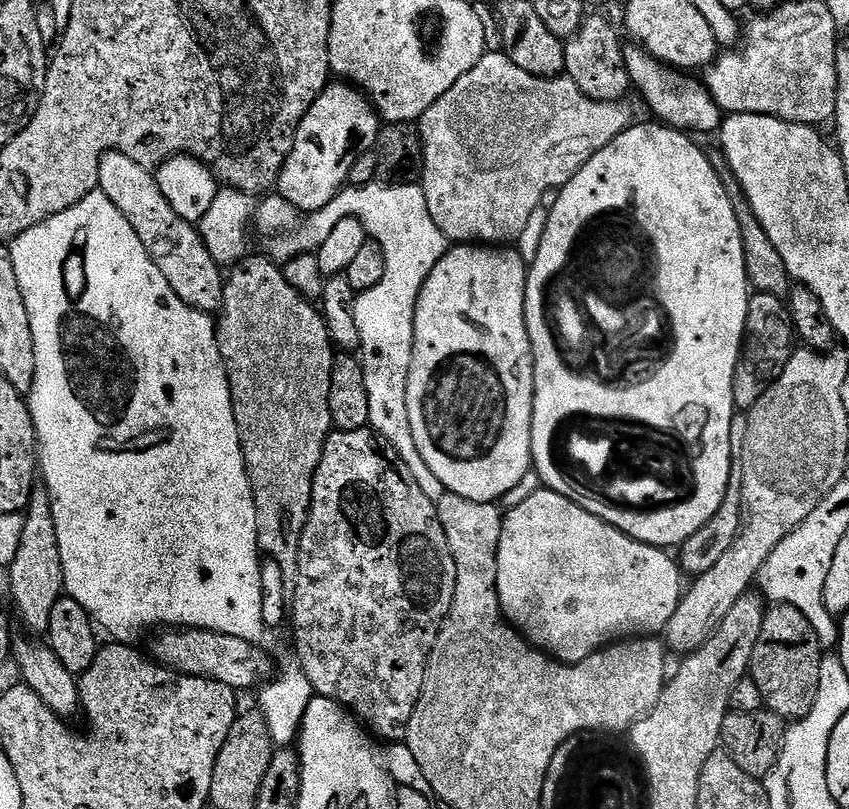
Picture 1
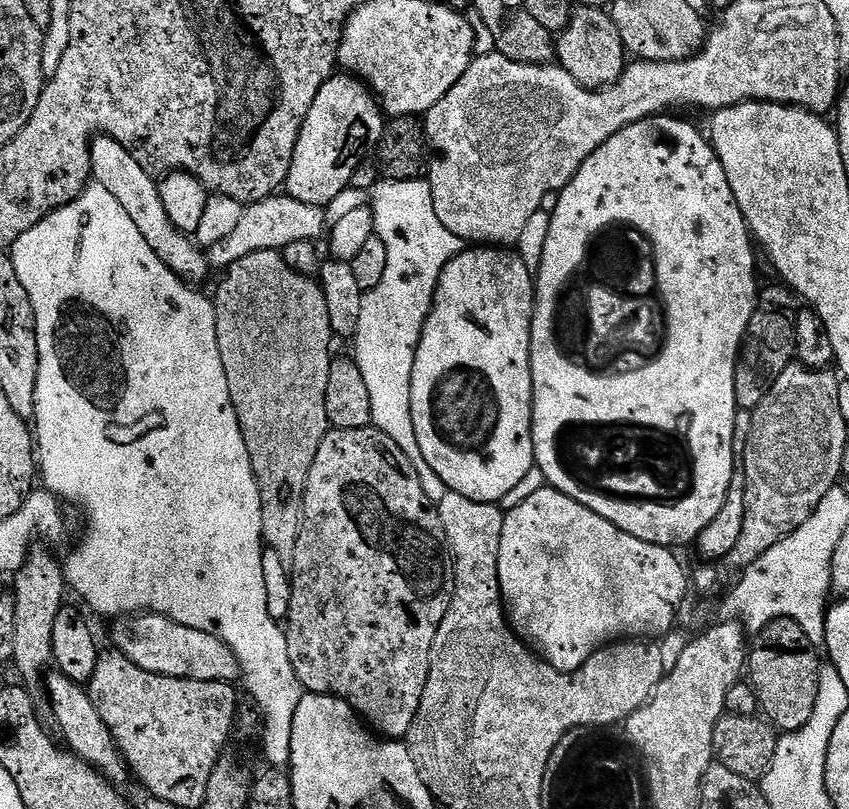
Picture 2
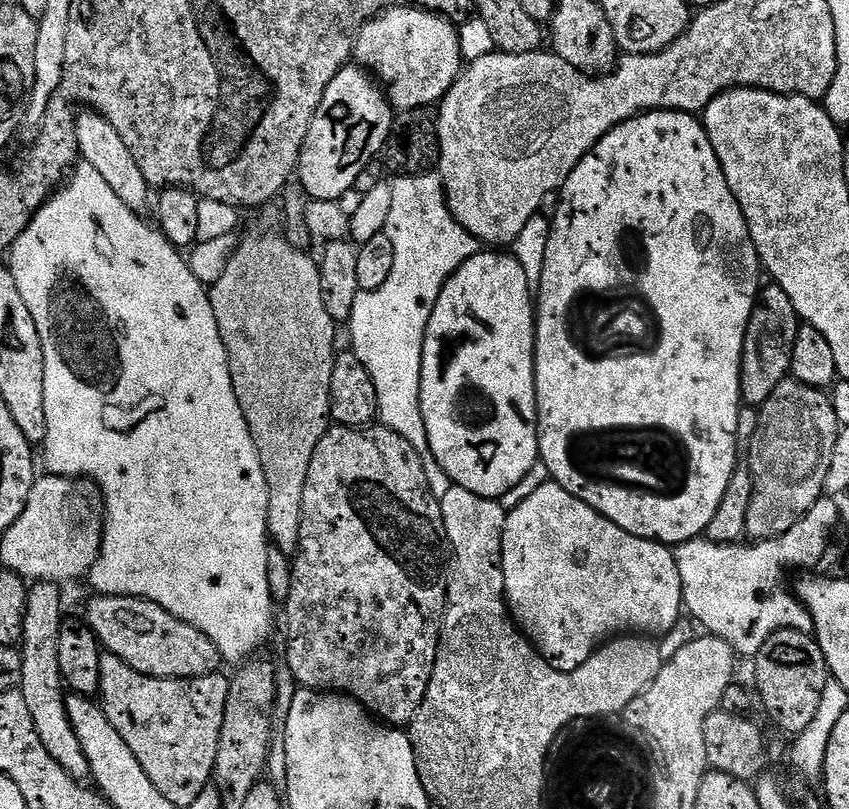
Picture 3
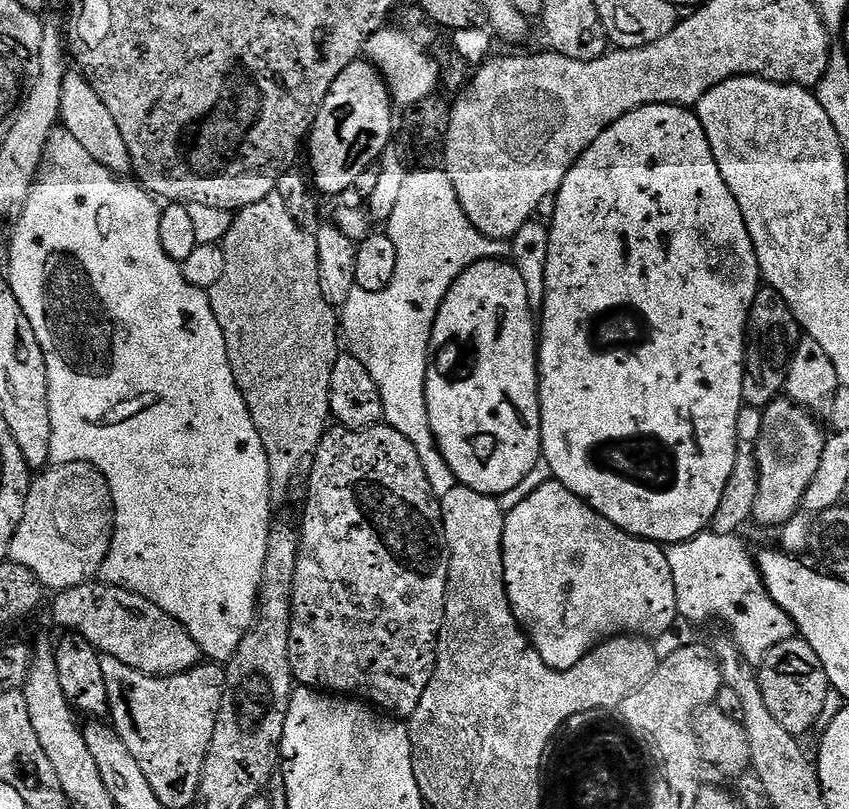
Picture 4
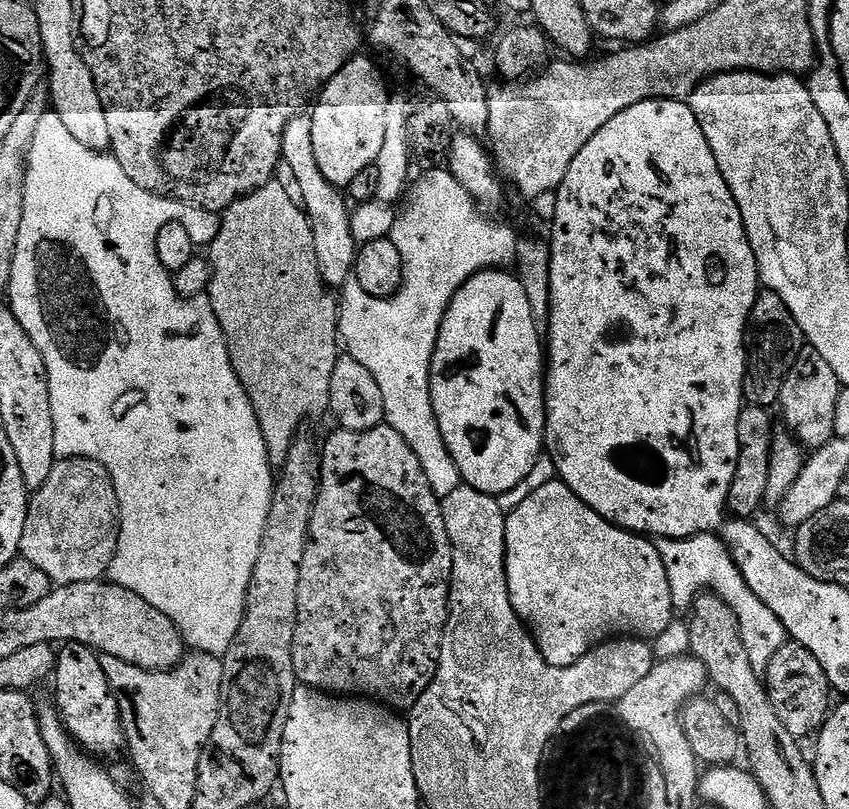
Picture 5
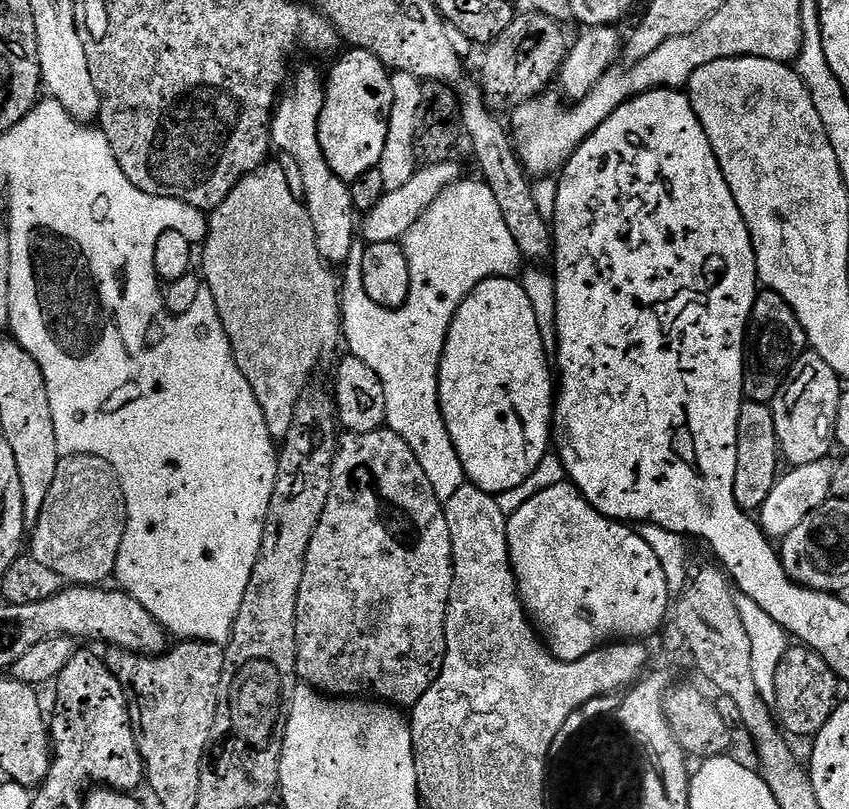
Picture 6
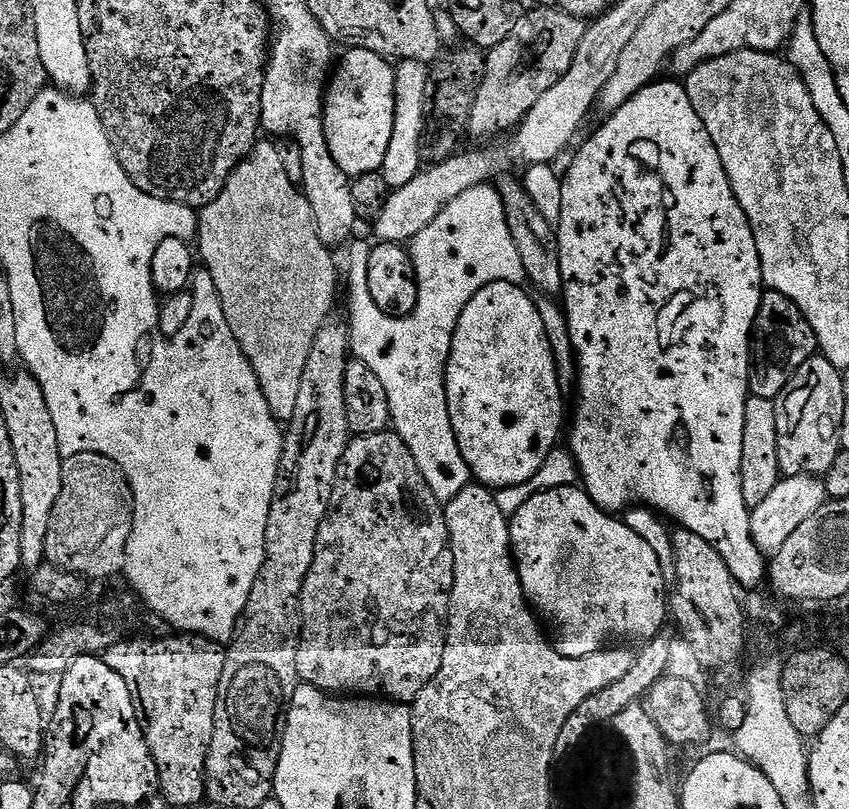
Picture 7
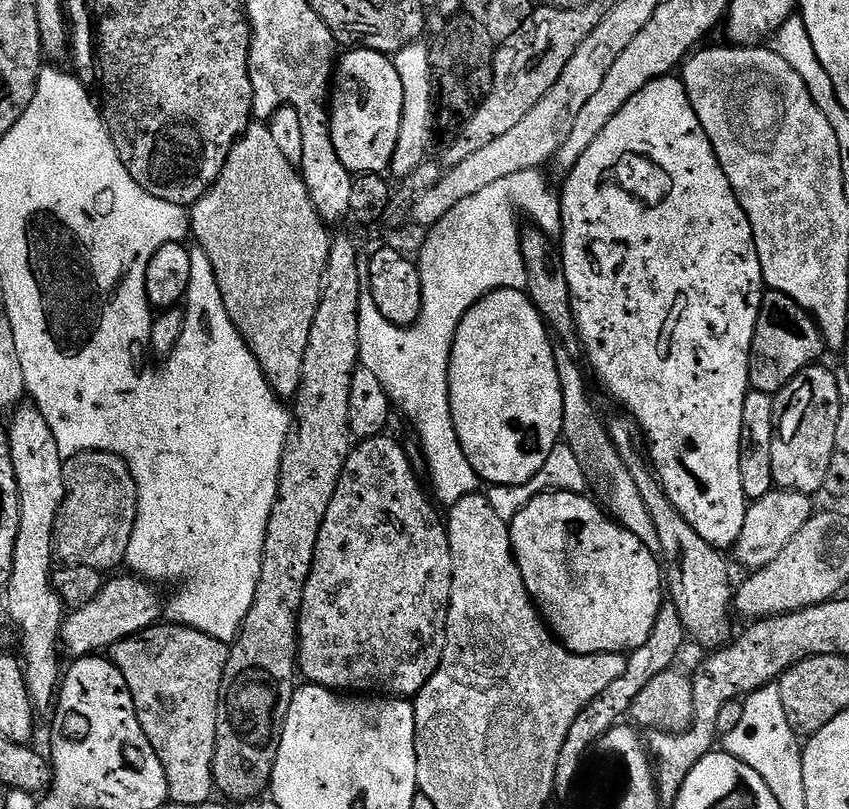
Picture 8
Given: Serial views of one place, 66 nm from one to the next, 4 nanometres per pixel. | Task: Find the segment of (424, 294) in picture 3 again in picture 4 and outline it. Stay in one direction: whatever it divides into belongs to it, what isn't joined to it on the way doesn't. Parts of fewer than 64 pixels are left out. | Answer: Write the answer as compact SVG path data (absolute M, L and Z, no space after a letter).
M439 167L409 171L406 182L402 182L394 214L390 214L386 222L386 234L394 242L394 250L398 250L398 266L394 270L394 279L391 280L390 286L386 286L386 290L381 292L364 292L356 287L344 303L342 320L343 323L344 320L348 323L351 355L356 356L358 362L366 366L366 370L370 370L370 378L374 378L378 394L382 394L383 423L398 430L402 438L410 438L410 446L418 450L418 458L422 458L422 470L426 470L426 478L430 478L430 490L434 490L434 494L439 498L450 494L450 490L454 490L458 485L446 458L442 458L442 450L436 445L436 439L430 430L430 414L426 410L426 374L432 327L450 286L454 286L457 278L479 260L503 257L506 244L505 241L491 240L483 236L470 222L470 218L466 218L458 202L458 194L454 194L454 182L450 182L448 175Z

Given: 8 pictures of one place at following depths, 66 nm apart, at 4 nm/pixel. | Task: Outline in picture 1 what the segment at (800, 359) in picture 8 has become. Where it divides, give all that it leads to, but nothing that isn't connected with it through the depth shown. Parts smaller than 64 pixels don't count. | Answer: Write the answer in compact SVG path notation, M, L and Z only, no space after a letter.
M756 292L748 301L748 317L744 327L744 341L734 370L734 402L737 409L747 410L766 394L766 390L786 370L794 351L794 329L788 305L781 297Z

